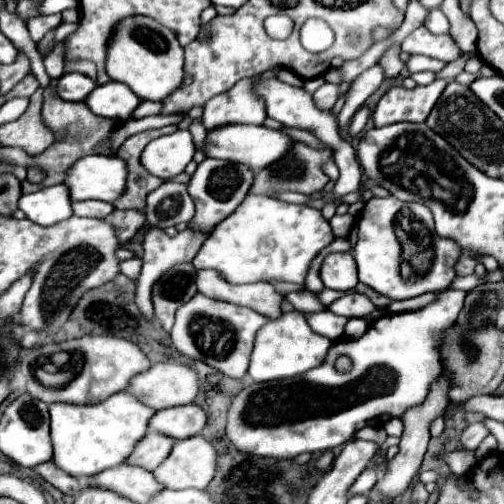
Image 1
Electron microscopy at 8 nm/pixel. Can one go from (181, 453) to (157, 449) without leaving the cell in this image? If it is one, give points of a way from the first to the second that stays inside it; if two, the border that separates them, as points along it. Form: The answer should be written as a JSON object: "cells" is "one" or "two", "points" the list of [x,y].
{"cells":"two","points":[[153,472],[156,468],[158,468],[160,464],[162,464],[164,460],[166,460],[168,454],[171,452],[171,449],[173,448],[174,442]]}

